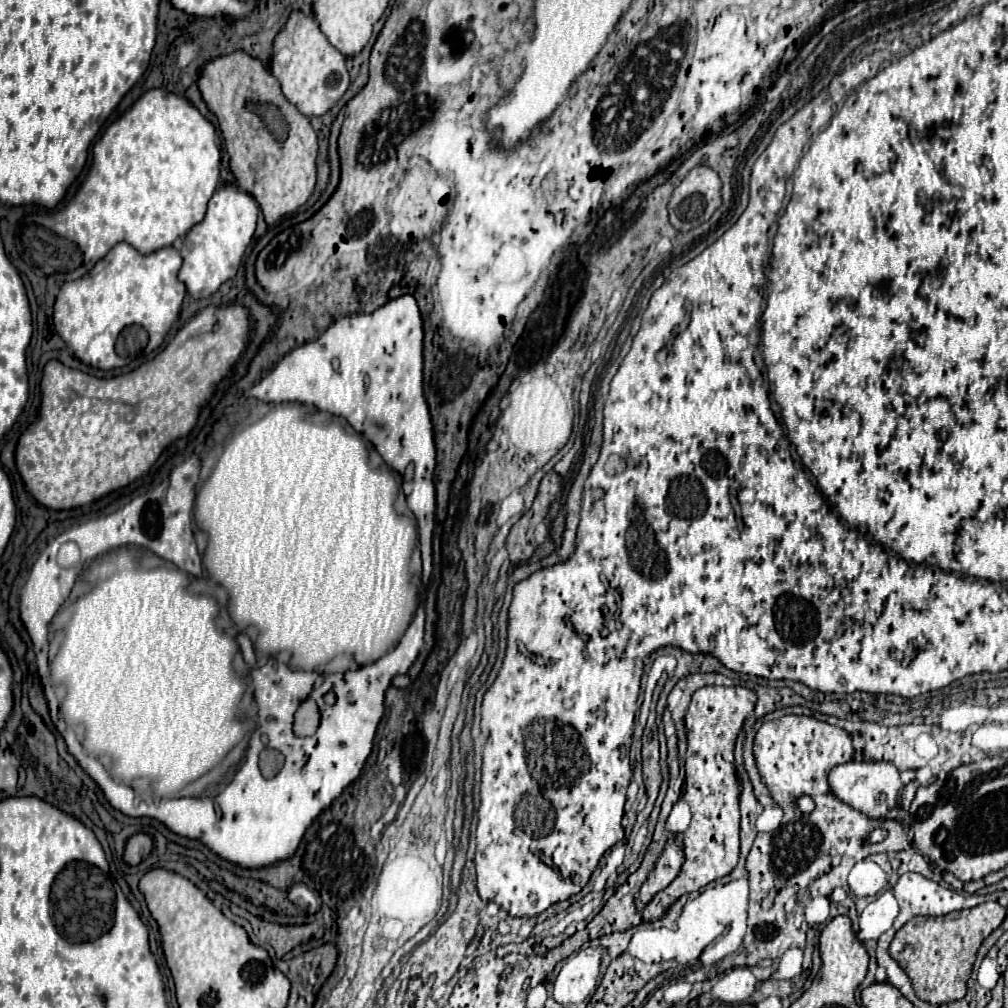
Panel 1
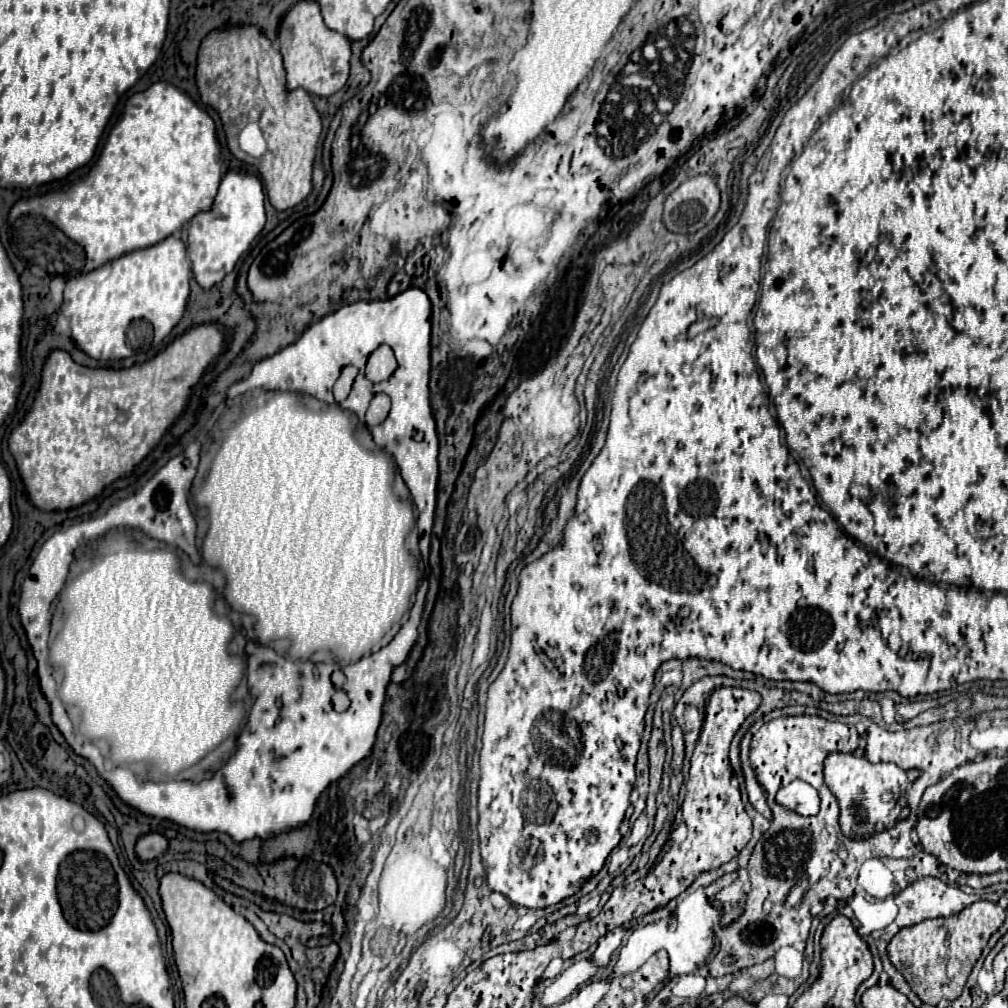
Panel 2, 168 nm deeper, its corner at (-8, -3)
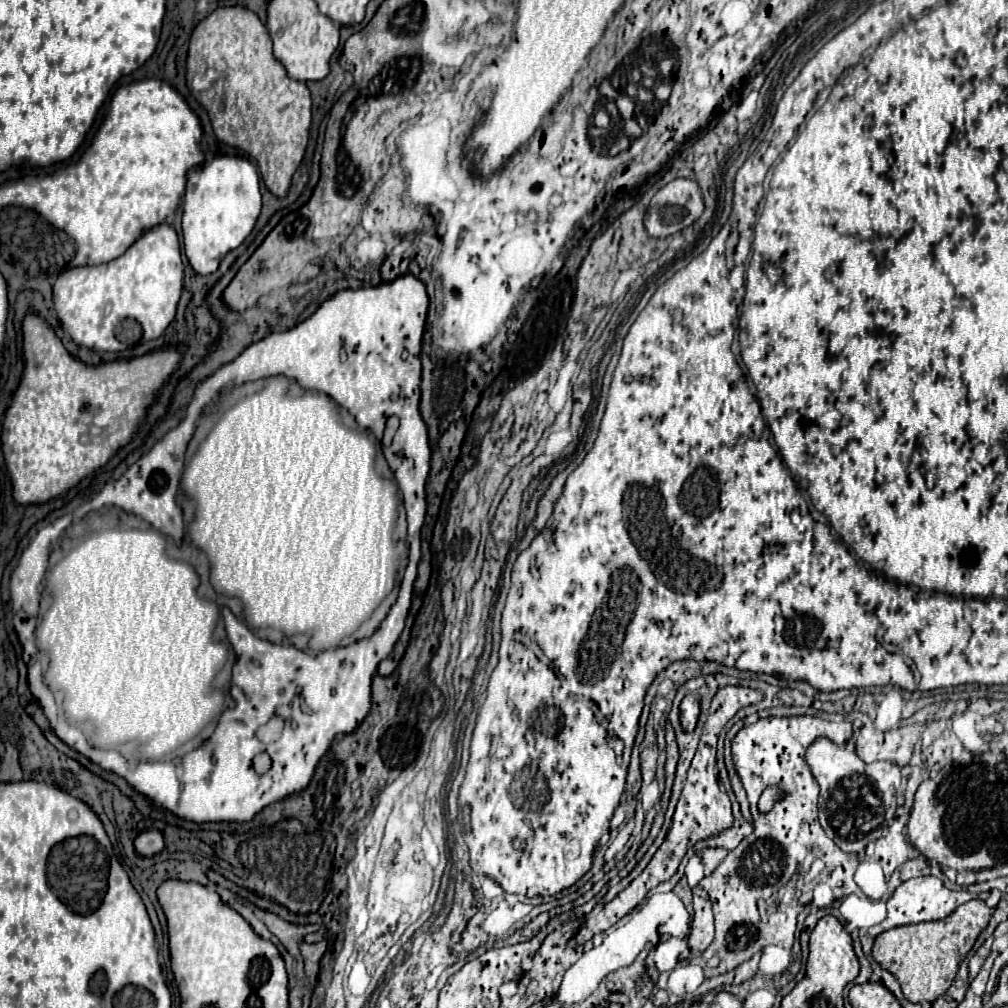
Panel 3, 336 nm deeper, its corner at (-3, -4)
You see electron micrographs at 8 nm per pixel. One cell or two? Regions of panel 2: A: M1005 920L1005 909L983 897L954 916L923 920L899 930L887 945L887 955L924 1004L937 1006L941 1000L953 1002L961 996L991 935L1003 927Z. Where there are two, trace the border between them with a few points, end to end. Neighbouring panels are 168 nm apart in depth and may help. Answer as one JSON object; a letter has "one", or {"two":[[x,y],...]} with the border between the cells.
{"A":"one"}

